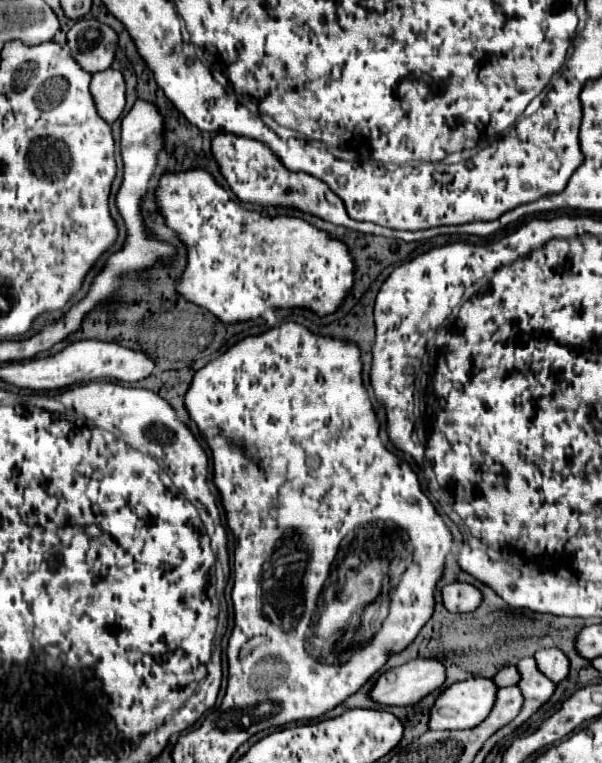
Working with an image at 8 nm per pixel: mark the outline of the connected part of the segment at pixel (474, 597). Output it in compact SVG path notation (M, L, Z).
M452 583L442 589L444 607L452 613L470 613L482 605L484 595L472 583Z

